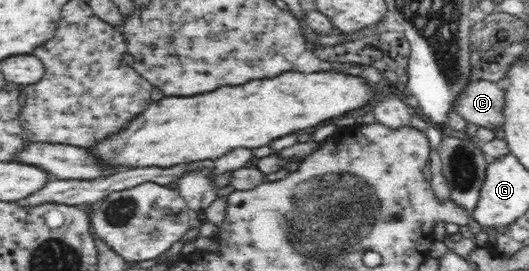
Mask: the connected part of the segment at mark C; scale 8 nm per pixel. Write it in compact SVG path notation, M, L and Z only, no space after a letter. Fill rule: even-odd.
M474 80L456 99L455 111L469 124L490 130L503 128L505 91L485 80Z

